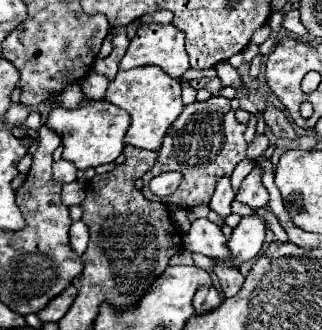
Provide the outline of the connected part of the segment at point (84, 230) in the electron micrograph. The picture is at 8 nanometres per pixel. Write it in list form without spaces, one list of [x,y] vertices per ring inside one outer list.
[[[82,220],[74,222],[72,228],[70,228],[70,244],[72,244],[72,250],[74,250],[78,256],[84,254],[86,244],[88,244],[88,238],[90,238],[90,236],[88,236],[88,226],[86,226]]]

